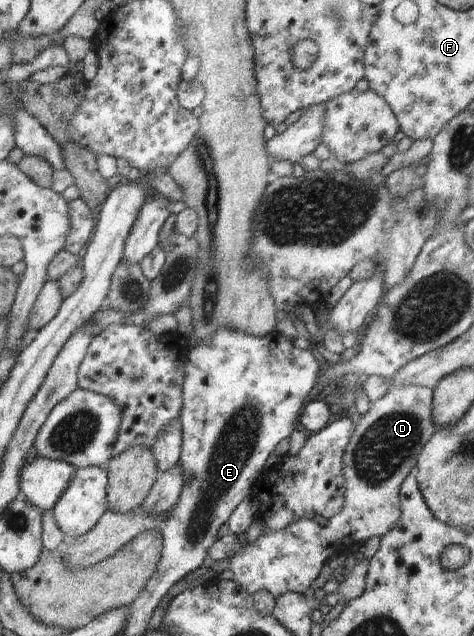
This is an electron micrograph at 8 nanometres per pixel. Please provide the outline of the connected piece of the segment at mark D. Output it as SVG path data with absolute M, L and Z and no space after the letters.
M407 385L391 388L376 400L354 428L342 458L346 480L343 510L332 516L327 526L321 526L313 519L299 519L282 531L269 531L260 535L255 543L248 542L241 553L229 560L229 568L235 574L233 581L251 595L258 590L269 591L275 598L286 592L304 595L331 555L341 551L348 552L354 545L362 544L371 537L381 538L395 528L401 516L400 488L405 477L415 471L417 457L423 445L427 444L437 430L432 417L432 392L427 387Z

